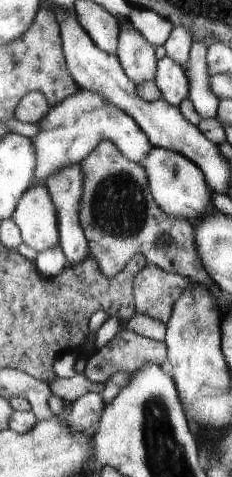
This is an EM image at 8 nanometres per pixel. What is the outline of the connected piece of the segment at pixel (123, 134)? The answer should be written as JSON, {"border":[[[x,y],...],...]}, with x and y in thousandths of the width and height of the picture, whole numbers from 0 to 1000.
{"border":[[[349,182],[319,201],[297,201],[224,226],[220,237],[177,256],[190,273],[142,289],[172,325],[155,388],[198,386],[211,369],[280,348],[375,333],[453,294],[500,300],[539,329],[599,344],[647,327],[664,304],[638,279],[560,237],[461,212],[440,195]]]}

